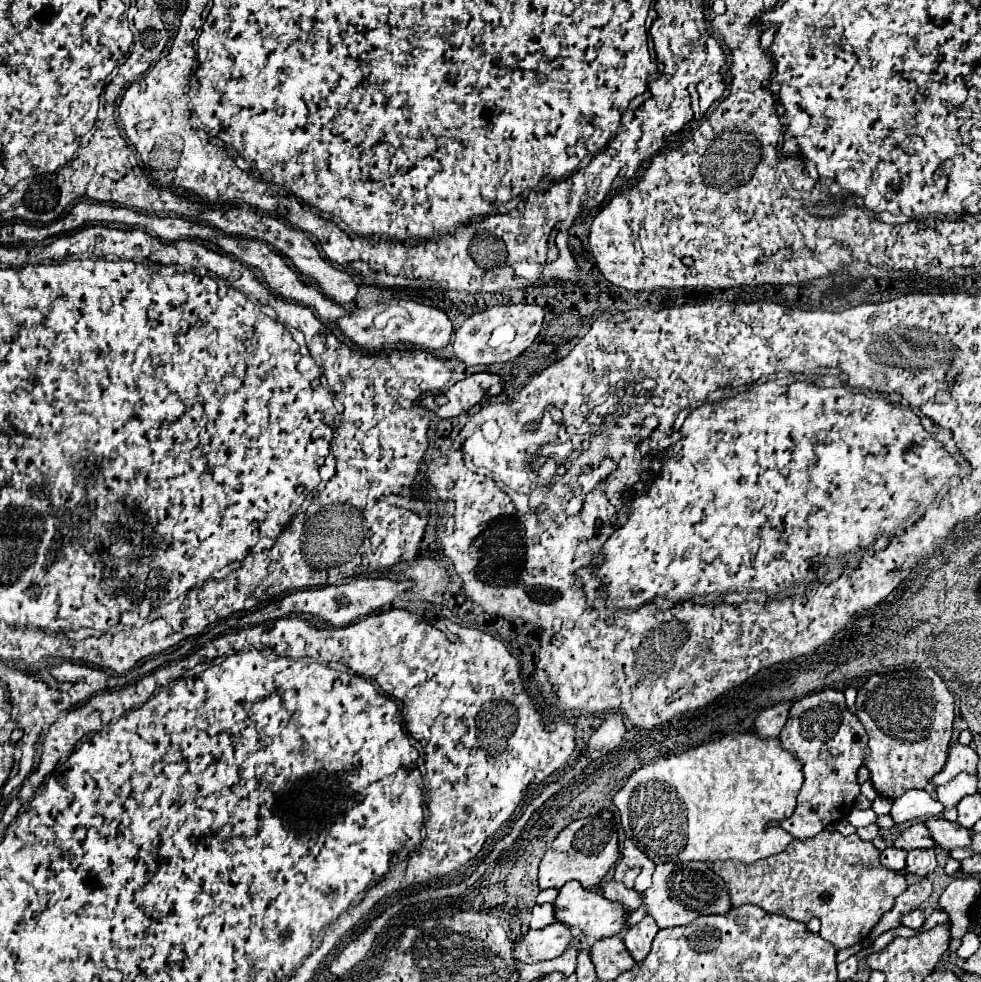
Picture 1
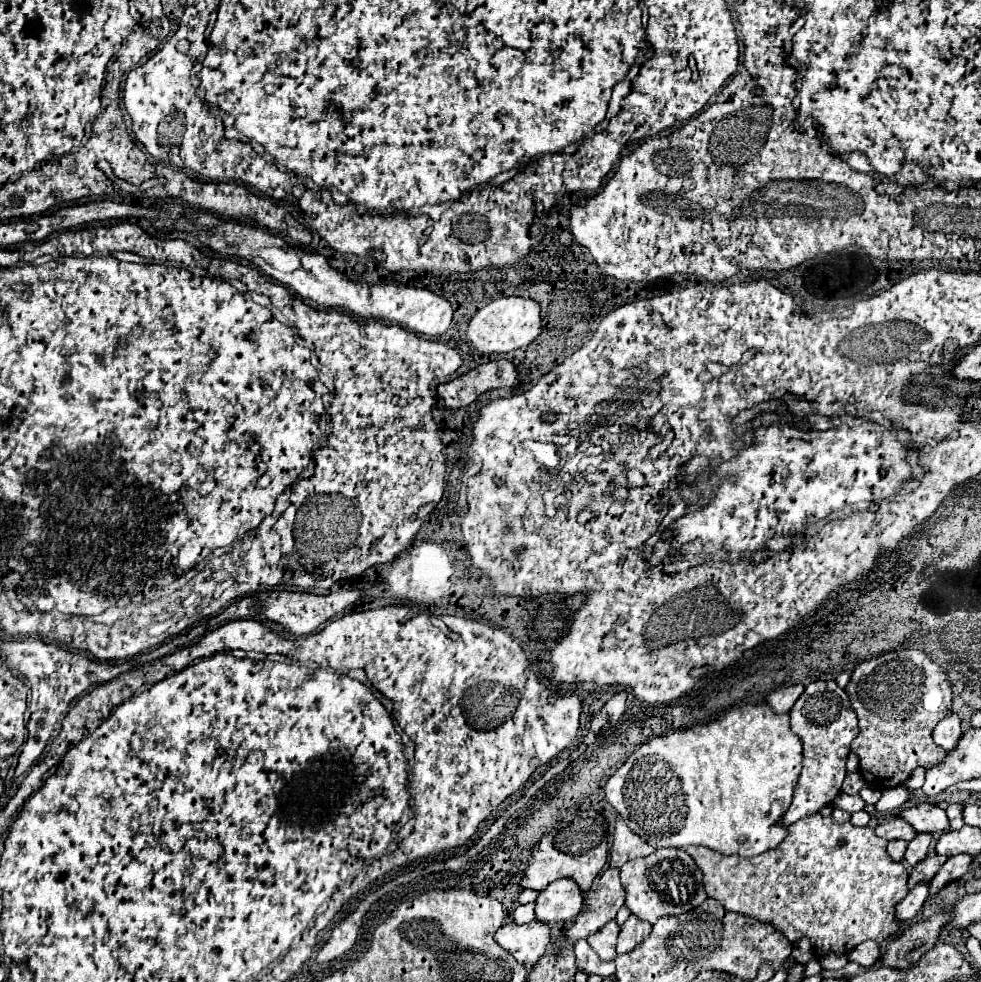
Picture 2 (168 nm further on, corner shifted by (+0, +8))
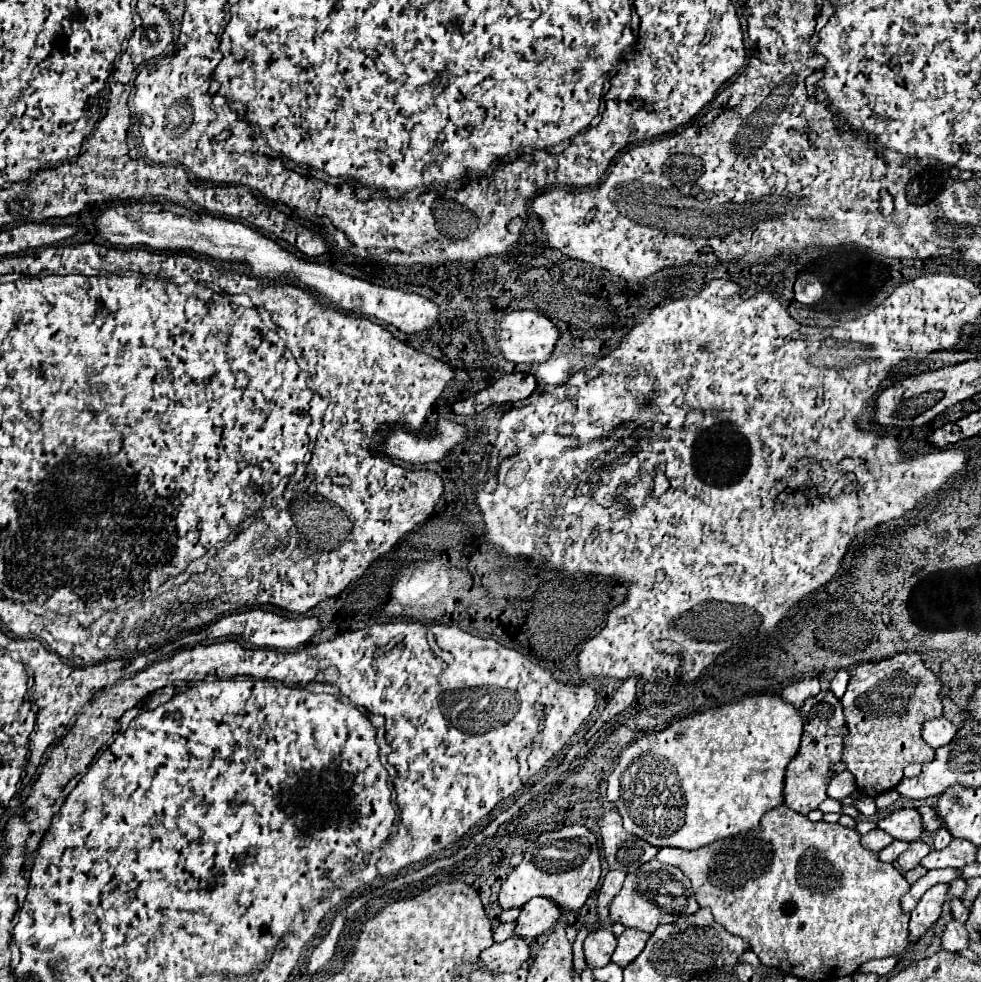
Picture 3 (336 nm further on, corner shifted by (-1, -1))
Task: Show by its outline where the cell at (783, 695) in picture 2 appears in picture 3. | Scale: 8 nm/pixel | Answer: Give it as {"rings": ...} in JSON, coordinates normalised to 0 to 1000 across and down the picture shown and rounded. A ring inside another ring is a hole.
{"rings":[[[826,689],[826,691],[815,691],[801,698],[797,704],[797,712],[807,716],[809,720],[815,720],[824,710],[830,710],[834,706],[836,706],[836,693],[834,689]]]}

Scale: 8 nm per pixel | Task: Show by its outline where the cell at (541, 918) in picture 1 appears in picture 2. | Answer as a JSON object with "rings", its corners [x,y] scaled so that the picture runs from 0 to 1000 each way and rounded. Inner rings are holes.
{"rings":[[[539,919],[539,921],[533,921],[533,923],[527,923],[527,927],[523,929],[523,937],[525,937],[527,941],[543,939],[543,937],[545,937],[545,919]]]}

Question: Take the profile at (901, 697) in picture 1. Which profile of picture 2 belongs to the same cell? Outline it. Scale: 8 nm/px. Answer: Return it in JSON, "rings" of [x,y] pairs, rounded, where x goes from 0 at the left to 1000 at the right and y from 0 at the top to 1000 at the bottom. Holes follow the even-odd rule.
{"rings":[[[912,662],[904,664],[886,672],[880,672],[874,676],[861,705],[865,707],[867,719],[874,725],[876,731],[876,749],[867,758],[867,764],[878,774],[878,790],[882,796],[892,804],[904,804],[923,798],[931,784],[937,780],[949,782],[965,770],[961,762],[957,762],[951,756],[951,743],[953,737],[957,737],[961,731],[969,729],[969,695],[965,686],[959,682],[955,674],[951,674],[945,666],[939,662]]]}

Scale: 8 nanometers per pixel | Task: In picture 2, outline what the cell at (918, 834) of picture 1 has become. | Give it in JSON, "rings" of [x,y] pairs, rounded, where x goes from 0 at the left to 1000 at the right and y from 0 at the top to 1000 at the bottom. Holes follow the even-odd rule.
{"rings":[[[910,833],[906,837],[896,839],[892,843],[892,849],[902,855],[925,855],[925,857],[935,851],[933,843],[925,835],[918,835],[918,833]]]}

